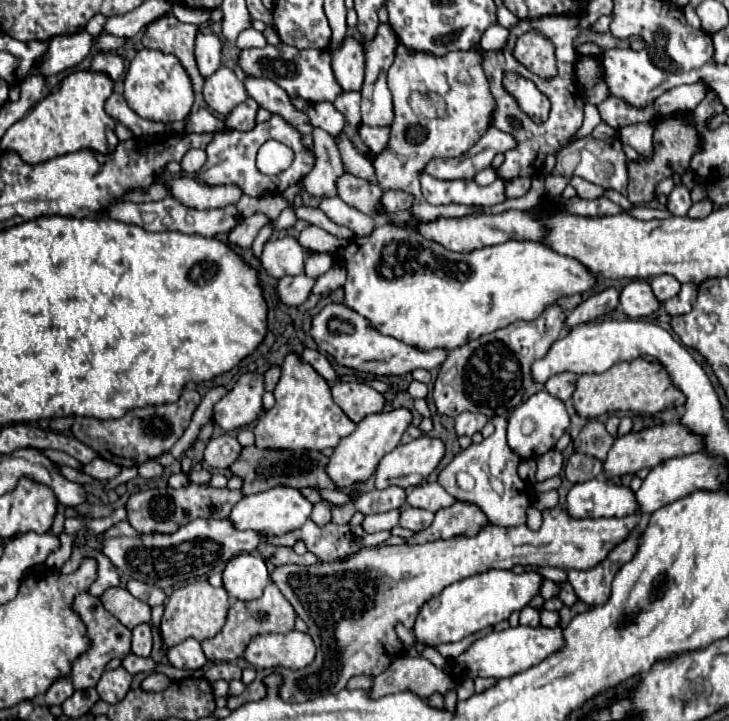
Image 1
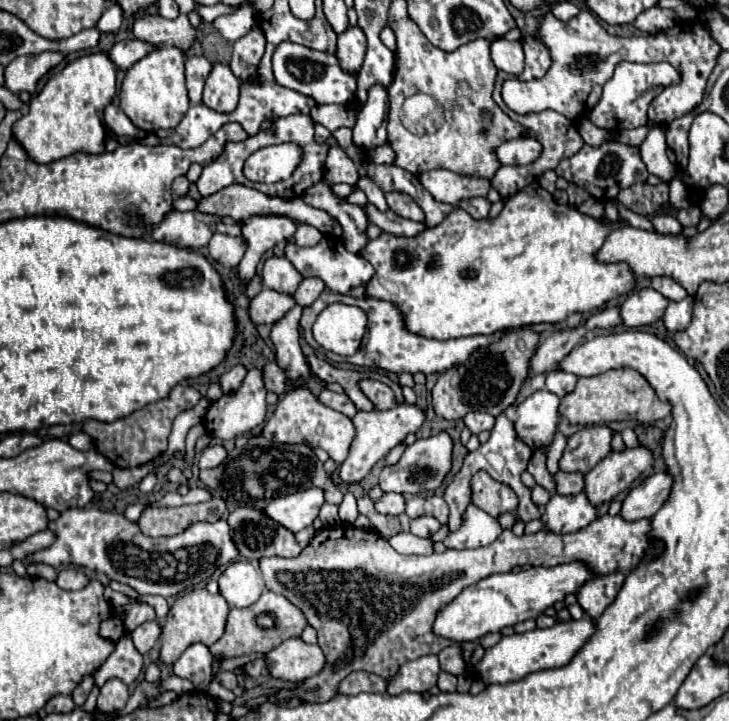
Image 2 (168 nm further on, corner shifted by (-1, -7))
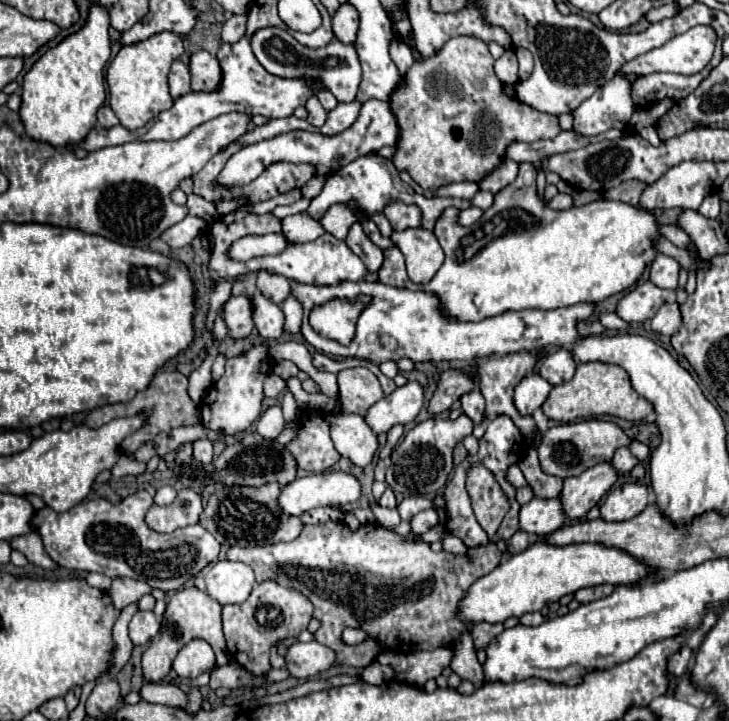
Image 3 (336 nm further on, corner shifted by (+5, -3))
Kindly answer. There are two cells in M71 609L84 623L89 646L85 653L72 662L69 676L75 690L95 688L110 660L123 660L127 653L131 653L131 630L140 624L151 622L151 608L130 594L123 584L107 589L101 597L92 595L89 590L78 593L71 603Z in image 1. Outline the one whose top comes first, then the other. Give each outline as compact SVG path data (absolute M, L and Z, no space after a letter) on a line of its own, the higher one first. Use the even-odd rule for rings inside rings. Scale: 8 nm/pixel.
M126 585L111 587L99 597L105 609L127 629L151 622L151 608L144 601L130 594Z
M89 590L78 593L71 603L71 609L82 620L86 628L86 637L89 642L88 649L72 662L69 674L75 690L95 688L100 677L105 673L106 665L115 658L126 657L131 653L131 630L127 629L114 615L110 614L102 605L99 597L92 595Z

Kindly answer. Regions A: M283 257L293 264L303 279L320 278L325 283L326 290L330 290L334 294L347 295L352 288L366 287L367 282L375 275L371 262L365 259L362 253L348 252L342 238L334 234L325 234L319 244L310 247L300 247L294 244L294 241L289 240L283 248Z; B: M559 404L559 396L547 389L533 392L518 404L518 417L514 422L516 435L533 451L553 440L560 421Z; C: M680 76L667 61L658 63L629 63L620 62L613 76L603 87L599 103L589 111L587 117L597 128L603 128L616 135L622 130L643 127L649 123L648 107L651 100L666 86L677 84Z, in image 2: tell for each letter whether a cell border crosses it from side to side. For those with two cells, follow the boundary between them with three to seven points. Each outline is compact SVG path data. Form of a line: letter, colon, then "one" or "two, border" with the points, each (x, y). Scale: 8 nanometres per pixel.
A: one
B: one
C: one

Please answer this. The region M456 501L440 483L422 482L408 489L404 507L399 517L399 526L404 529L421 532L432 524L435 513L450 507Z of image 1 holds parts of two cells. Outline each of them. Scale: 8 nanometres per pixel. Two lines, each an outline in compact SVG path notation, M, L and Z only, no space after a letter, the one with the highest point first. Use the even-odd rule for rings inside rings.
M425 481L408 489L405 503L407 506L426 509L435 514L440 509L452 506L455 501L456 499L440 483Z
M407 506L400 514L399 526L414 533L421 532L432 524L434 516L434 513L426 509Z

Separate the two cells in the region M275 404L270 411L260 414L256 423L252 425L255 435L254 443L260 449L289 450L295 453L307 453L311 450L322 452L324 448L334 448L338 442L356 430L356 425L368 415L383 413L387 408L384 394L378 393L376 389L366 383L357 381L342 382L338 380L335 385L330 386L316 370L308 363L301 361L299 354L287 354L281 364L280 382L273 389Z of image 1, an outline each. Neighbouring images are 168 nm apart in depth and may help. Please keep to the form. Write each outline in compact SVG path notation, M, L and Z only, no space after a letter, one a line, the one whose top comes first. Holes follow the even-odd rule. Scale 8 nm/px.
M287 354L281 364L280 382L273 389L275 404L270 411L260 414L252 425L254 443L260 449L289 450L295 453L307 453L311 450L322 452L324 448L334 448L338 442L356 430L356 423L349 419L344 411L334 403L331 386L308 363L301 361L299 354Z
M338 380L331 386L331 393L334 403L356 424L368 415L383 413L387 408L384 394L378 393L366 383L344 383Z

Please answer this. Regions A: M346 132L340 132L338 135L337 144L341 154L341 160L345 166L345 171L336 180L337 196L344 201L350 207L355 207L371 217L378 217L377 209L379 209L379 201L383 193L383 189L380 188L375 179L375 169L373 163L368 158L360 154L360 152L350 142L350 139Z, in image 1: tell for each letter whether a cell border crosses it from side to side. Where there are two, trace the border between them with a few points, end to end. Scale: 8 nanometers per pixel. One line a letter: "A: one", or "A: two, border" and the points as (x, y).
A: two, border (345, 170), (361, 176), (376, 182)

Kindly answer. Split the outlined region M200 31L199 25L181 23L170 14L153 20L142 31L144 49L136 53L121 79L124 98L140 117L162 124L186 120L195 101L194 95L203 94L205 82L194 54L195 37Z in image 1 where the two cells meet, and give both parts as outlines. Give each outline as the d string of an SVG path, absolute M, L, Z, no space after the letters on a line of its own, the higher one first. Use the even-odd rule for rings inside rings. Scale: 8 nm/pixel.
M170 14L153 20L142 31L144 48L160 50L178 58L190 77L194 94L203 94L205 82L197 67L194 54L195 37L200 31L199 25L181 23Z
M144 48L130 61L130 67L124 72L121 90L128 106L140 117L162 124L186 120L194 103L194 90L184 66L174 55L160 50Z

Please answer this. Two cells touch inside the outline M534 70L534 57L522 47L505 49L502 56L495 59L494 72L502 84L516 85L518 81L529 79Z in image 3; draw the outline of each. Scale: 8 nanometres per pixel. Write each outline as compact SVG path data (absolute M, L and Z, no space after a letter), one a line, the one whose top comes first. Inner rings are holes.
M514 47L505 49L502 56L495 59L494 72L502 84L516 85L519 81L518 70L519 64Z
M514 47L518 59L519 70L518 79L525 81L529 79L534 70L534 57L530 51L524 50L522 47Z

